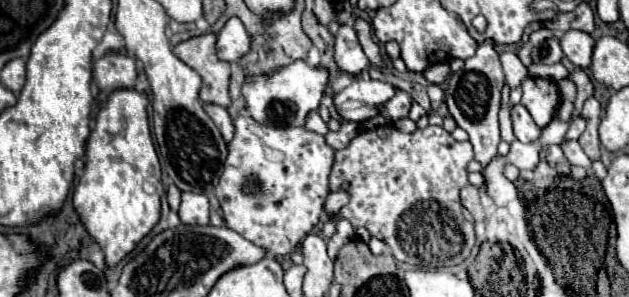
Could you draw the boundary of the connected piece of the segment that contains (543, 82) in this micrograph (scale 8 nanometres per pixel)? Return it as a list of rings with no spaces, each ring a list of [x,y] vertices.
[[[528,76],[522,83],[521,104],[531,113],[533,121],[543,129],[551,123],[555,109],[561,104],[556,81]]]

